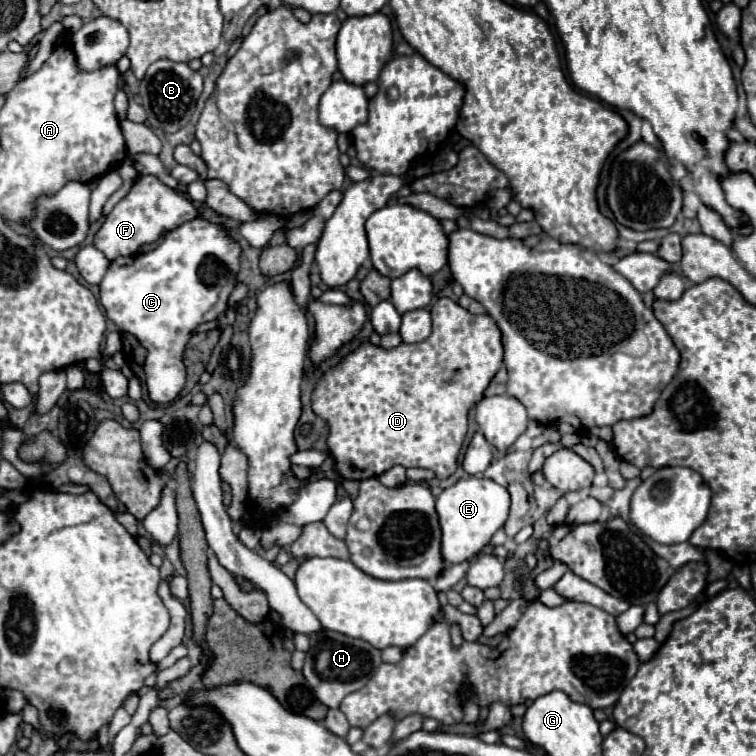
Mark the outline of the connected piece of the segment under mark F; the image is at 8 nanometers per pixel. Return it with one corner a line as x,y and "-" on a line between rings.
140,178
132,186
132,190
114,206
114,210
106,216
102,228
94,236
94,246
104,252
108,260
114,260
116,256
130,256
134,254
142,244
158,240
162,232
170,232
178,228
184,222
190,222
198,216
198,210
190,200
180,196
176,190
164,186
158,178

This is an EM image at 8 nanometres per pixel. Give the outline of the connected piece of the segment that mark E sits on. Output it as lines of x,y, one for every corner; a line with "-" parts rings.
460,478
450,488
444,488
436,498
436,512
442,528
442,556
448,564
458,564
480,552
498,528
504,526
510,510
510,494
504,486
488,478

